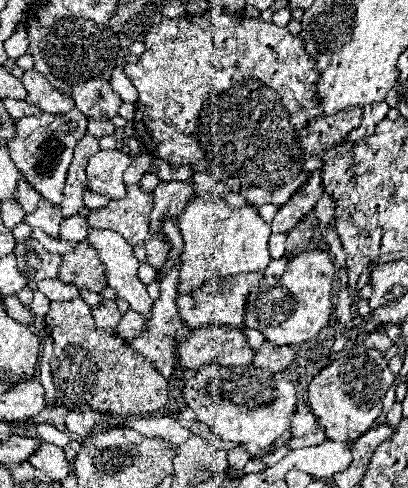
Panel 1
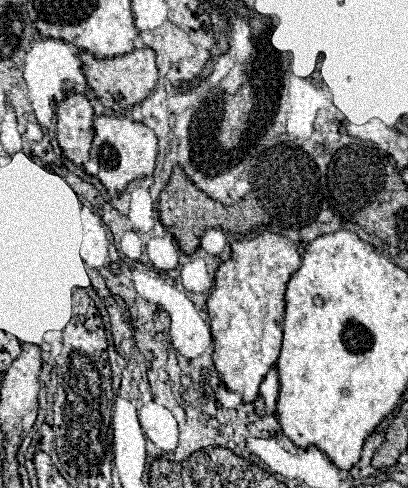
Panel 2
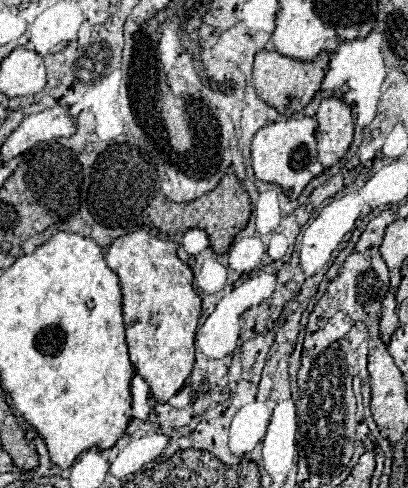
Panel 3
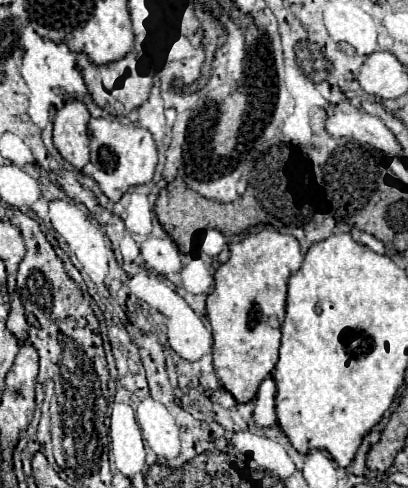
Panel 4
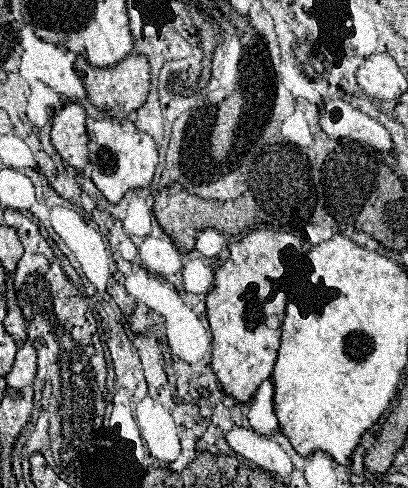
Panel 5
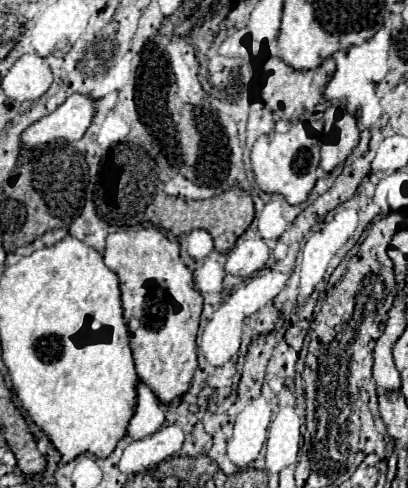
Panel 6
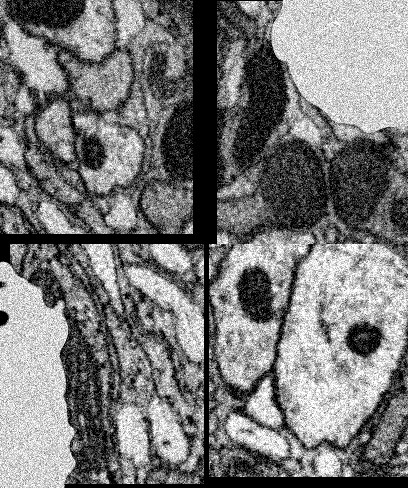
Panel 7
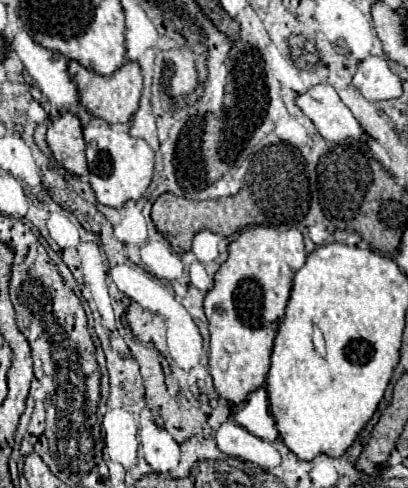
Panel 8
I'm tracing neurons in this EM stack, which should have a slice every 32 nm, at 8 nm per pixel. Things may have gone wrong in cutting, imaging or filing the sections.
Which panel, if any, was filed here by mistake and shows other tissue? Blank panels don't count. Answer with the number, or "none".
1

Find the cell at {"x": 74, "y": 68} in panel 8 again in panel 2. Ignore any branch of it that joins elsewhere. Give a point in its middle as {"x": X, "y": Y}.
{"x": 120, "y": 83}

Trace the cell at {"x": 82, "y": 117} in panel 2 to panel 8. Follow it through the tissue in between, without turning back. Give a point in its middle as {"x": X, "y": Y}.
{"x": 65, "y": 138}

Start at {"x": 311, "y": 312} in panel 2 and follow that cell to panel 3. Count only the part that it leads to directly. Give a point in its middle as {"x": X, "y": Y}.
{"x": 55, "y": 328}

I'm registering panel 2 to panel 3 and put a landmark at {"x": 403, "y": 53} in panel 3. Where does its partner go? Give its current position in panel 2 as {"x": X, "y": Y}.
{"x": 4, "y": 53}

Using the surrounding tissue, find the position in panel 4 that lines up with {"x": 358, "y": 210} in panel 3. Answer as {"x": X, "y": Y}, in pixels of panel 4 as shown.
{"x": 49, "y": 210}

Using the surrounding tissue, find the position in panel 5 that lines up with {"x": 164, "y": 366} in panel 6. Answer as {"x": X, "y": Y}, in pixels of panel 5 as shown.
{"x": 243, "y": 366}

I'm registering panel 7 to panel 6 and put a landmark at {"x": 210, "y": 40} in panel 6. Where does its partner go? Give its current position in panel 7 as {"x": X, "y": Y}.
{"x": 185, "y": 30}

